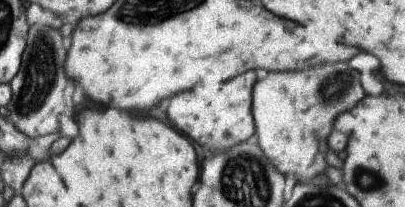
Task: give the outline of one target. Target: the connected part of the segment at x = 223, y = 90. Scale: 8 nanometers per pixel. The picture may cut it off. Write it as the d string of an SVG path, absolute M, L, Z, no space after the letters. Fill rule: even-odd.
M248 71L214 89L206 87L206 89L180 93L170 99L168 117L172 125L180 129L180 133L190 137L194 143L210 149L210 153L222 153L226 149L232 149L232 145L244 143L255 135L250 103L252 103L252 87L256 79L258 75L254 71Z

